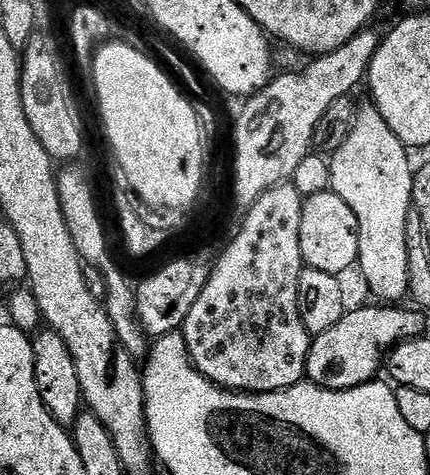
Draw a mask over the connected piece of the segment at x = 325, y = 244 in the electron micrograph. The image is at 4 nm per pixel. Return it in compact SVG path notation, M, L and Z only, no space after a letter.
M326 190L320 194L308 194L303 199L301 212L301 256L310 269L317 272L329 272L343 276L347 269L354 267L359 260L359 233L357 232L357 216L353 216L353 208L341 200L334 190Z

